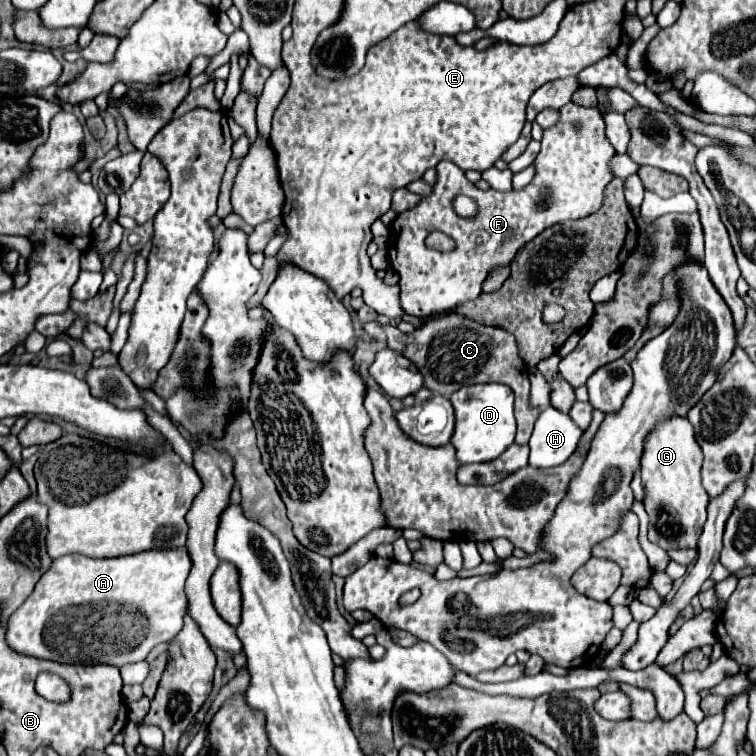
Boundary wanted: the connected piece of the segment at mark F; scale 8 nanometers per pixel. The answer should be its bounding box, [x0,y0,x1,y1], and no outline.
[388,103,614,317]

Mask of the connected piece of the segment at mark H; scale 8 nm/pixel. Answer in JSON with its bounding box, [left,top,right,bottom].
[528,407,582,469]

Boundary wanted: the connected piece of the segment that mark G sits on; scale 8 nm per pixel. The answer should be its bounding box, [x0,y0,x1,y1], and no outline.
[640,413,710,551]

